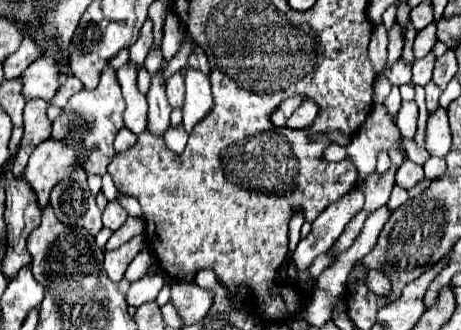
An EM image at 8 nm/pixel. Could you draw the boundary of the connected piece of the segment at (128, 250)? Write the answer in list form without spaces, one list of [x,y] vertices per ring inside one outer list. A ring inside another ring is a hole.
[[[138,234],[136,238],[132,238],[130,242],[122,244],[118,250],[106,252],[106,272],[114,282],[120,282],[124,278],[124,272],[128,268],[128,264],[132,262],[132,258],[144,248],[144,236]]]

